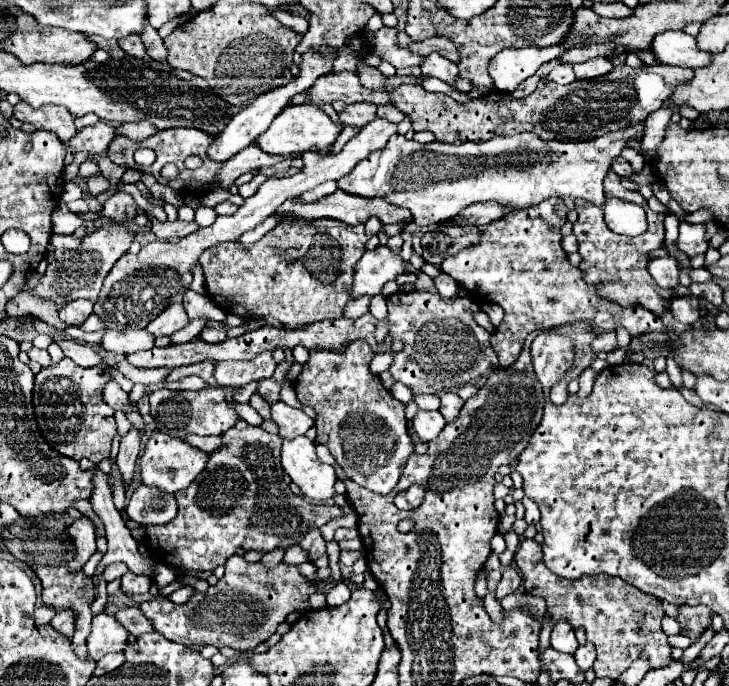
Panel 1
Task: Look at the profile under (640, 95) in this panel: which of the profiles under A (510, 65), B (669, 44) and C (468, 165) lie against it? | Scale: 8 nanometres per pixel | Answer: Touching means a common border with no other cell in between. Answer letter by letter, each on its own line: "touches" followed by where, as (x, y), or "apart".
A: touches (502, 91)
B: touches (677, 66)
C: touches (537, 136)

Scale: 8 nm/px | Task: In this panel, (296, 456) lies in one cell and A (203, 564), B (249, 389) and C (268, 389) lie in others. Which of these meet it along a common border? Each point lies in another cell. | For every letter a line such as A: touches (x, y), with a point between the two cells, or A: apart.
A: touches (280, 457)
B: apart
C: apart

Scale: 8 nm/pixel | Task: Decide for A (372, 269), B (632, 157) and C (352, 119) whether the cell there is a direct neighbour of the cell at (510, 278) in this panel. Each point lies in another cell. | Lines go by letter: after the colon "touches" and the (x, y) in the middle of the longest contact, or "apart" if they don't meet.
A: apart
B: apart
C: apart

